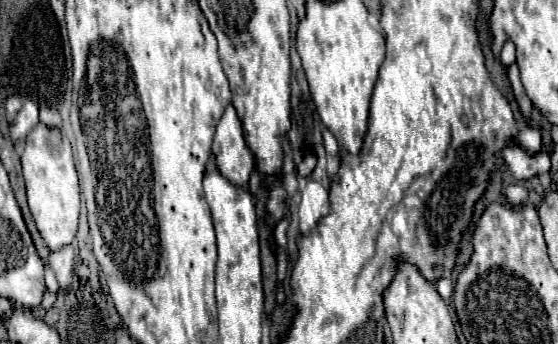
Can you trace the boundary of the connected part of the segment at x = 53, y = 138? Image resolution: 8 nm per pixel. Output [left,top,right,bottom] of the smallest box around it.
[20,122,80,250]

